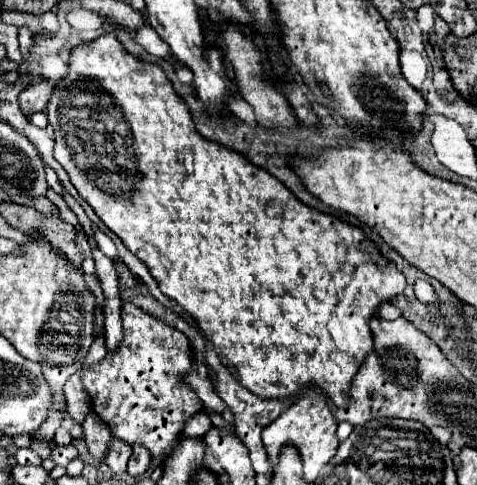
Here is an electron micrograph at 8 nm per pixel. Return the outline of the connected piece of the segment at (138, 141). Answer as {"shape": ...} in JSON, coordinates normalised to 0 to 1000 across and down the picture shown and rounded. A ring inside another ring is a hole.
{"shape":[[[216,68],[199,85],[187,85],[187,89],[174,89],[174,93],[161,93],[149,101],[145,146],[128,167],[119,167],[94,233],[99,233],[103,258],[115,270],[115,320],[111,324],[140,353],[157,390],[199,431],[203,447],[245,489],[254,489],[262,509],[279,526],[287,526],[296,538],[308,542],[317,567],[325,571],[325,579],[333,579],[333,596],[350,612],[367,616],[413,662],[421,682],[447,707],[455,732],[463,732],[493,761],[497,786],[509,798],[518,798],[526,810],[535,810],[551,823],[581,823],[581,819],[618,814],[639,790],[652,786],[656,794],[673,798],[706,839],[723,839],[732,831],[736,781],[753,765],[753,753],[765,744],[769,728],[782,720],[774,662],[790,645],[790,633],[803,621],[816,621],[820,612],[836,608],[849,596],[845,563],[832,555],[832,546],[824,538],[816,538],[799,526],[795,509],[761,480],[761,472],[740,468],[740,480],[736,480],[736,464],[719,460],[715,452],[706,452],[698,443],[681,443],[656,427],[644,427],[585,369],[564,361],[556,348],[535,344],[505,315],[430,287],[409,266],[388,208],[367,192],[367,184],[363,184],[358,167],[346,159],[342,142],[333,134],[317,134],[317,130],[300,130],[300,126],[283,122],[245,85],[245,76],[237,68]],[[564,410],[577,410],[577,427],[593,431],[581,447],[556,443]]]}

